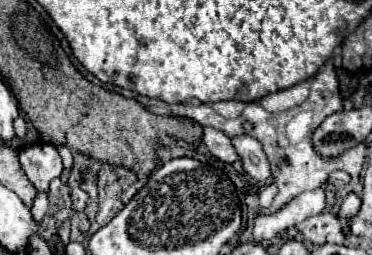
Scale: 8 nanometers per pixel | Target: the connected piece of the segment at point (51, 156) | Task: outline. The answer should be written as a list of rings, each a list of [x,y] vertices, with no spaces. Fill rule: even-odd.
[[[38,142],[20,151],[22,152],[18,153],[19,161],[23,169],[26,169],[27,177],[32,177],[37,193],[42,190],[49,192],[51,180],[59,176],[63,170],[63,164],[55,146]]]

